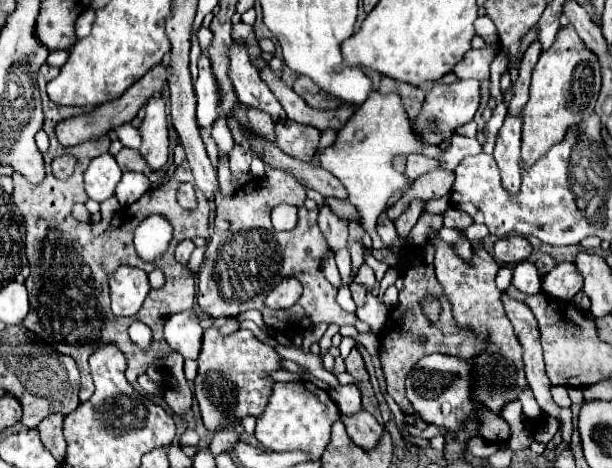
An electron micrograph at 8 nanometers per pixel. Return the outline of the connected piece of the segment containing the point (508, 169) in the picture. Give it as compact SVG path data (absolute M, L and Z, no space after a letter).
M507 115L503 127L499 129L497 143L495 143L495 161L501 169L503 187L509 193L517 193L521 185L521 173L519 173L519 149L521 149L521 127L523 117L521 115Z

